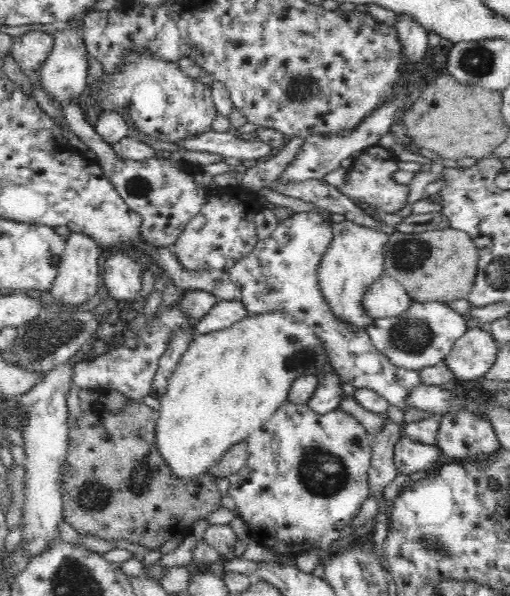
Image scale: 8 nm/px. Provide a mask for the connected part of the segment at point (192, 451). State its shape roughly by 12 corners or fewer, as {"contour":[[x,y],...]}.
{"contour":[[289,309],[196,334],[160,400],[156,456],[214,472],[322,341]]}

